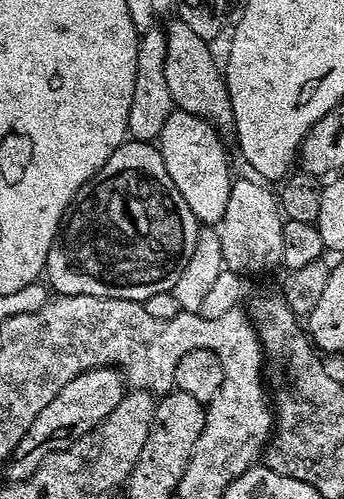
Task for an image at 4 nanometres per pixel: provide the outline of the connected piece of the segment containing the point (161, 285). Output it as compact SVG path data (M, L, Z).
M128 139L116 151L112 151L112 159L100 167L100 171L74 196L74 202L66 210L62 228L58 230L58 238L52 243L48 251L48 259L44 270L45 280L55 294L67 297L68 295L92 295L93 297L111 297L125 301L147 301L152 295L169 293L174 288L176 279L180 279L180 271L188 267L188 259L192 259L192 251L198 242L200 223L192 215L188 203L184 203L184 195L176 191L176 183L172 183L172 175L168 175L168 167L164 167L164 159L160 155L157 144L149 141Z

